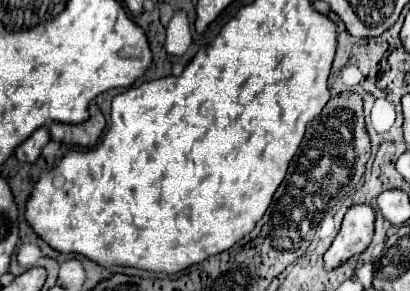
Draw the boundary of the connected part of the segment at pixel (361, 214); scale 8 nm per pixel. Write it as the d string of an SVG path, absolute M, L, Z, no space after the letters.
M353 205L345 213L337 237L323 255L325 271L333 271L335 267L347 263L351 257L361 255L369 247L373 239L373 221L375 211L369 205Z

